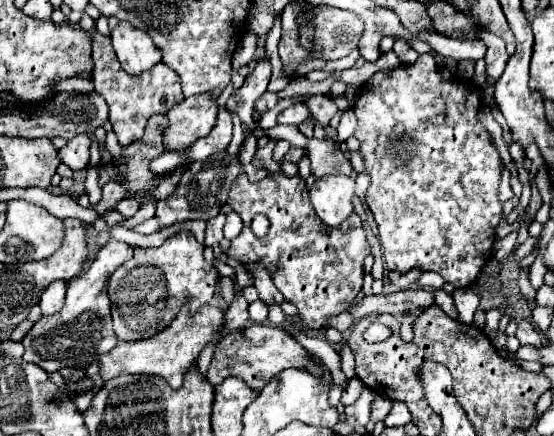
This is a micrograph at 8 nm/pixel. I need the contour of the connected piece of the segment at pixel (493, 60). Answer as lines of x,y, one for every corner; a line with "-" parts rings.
474,22
474,30
476,30
476,38
482,40
486,44
486,72
488,72
488,82
496,82
504,68
506,68
506,62
508,62
508,54
506,54
506,46
504,46
504,40
500,40
496,34
488,34
488,30
480,30
480,26
476,26

